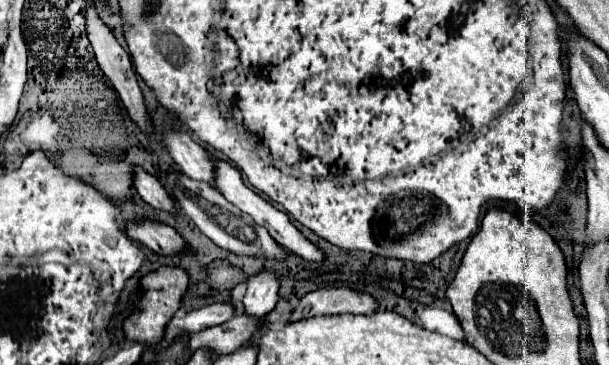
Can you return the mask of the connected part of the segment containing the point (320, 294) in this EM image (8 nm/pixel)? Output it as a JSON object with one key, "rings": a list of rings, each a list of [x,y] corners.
{"rings":[[[323,287],[307,293],[293,309],[289,321],[309,319],[313,315],[339,315],[339,313],[373,313],[379,307],[377,299],[369,293],[351,287]]]}

